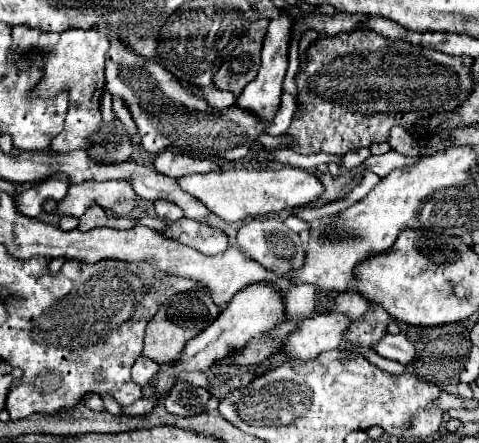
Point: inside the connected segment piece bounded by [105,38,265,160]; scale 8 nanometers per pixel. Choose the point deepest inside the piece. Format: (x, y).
(168, 116)

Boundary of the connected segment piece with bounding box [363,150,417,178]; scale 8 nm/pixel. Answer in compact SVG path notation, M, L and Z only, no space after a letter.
M391 150L391 152L381 154L381 156L369 156L363 166L365 166L369 172L373 172L373 174L377 174L377 176L383 178L383 176L387 176L391 170L401 168L401 166L411 166L411 164L415 164L415 162L417 162L417 158L413 158L413 156L403 156L403 154L395 152L395 150Z

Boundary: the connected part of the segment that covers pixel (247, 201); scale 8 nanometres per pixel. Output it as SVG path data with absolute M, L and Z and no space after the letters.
M269 166L261 170L215 170L207 174L183 176L177 180L177 184L183 192L201 200L225 222L239 222L245 218L265 216L269 212L299 208L323 194L323 184L311 172L291 166Z

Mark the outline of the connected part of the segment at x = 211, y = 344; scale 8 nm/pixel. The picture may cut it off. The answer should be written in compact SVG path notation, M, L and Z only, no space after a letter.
M253 284L253 286L247 286L243 288L241 292L235 294L235 298L227 304L227 308L221 310L221 314L217 316L217 320L205 328L197 338L191 338L183 350L183 356L169 368L165 368L165 372L161 372L155 380L155 388L157 388L157 394L151 396L151 398L141 398L137 402L133 402L133 406L127 406L123 408L123 414L127 416L143 416L143 414L149 414L149 410L153 408L155 400L159 400L165 392L169 392L169 388L175 384L175 376L183 370L207 370L211 368L217 360L225 358L227 354L231 354L233 350L237 348L243 348L245 342L253 336L261 336L265 334L269 328L273 328L275 324L279 322L285 322L285 308L283 308L283 302L281 302L281 294L271 288L269 284Z

